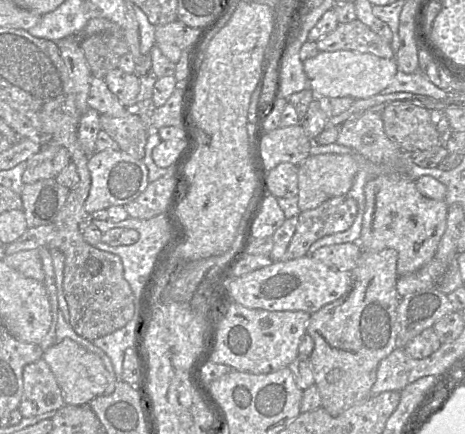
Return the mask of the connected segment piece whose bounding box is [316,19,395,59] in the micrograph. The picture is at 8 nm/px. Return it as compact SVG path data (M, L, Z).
M358 19L349 23L339 23L334 31L320 38L316 44L320 52L351 50L395 59L391 44Z

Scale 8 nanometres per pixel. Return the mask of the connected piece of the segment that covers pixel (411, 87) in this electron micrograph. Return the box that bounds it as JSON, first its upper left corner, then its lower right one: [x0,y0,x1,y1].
[380,70,448,99]

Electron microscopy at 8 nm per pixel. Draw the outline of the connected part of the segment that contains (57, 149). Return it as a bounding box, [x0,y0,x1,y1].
[22,144,71,184]

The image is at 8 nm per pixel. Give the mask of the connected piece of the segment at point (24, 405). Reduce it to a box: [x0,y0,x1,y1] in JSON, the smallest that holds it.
[19,357,65,418]

